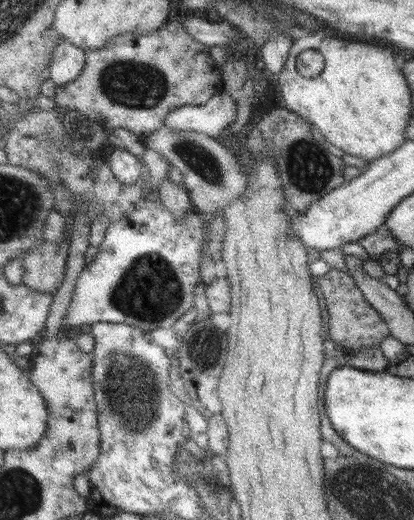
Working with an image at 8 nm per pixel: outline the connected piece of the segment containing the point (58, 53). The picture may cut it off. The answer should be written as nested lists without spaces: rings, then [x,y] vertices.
[[[61,40],[52,52],[49,79],[57,86],[67,84],[79,76],[84,64],[84,50]]]

